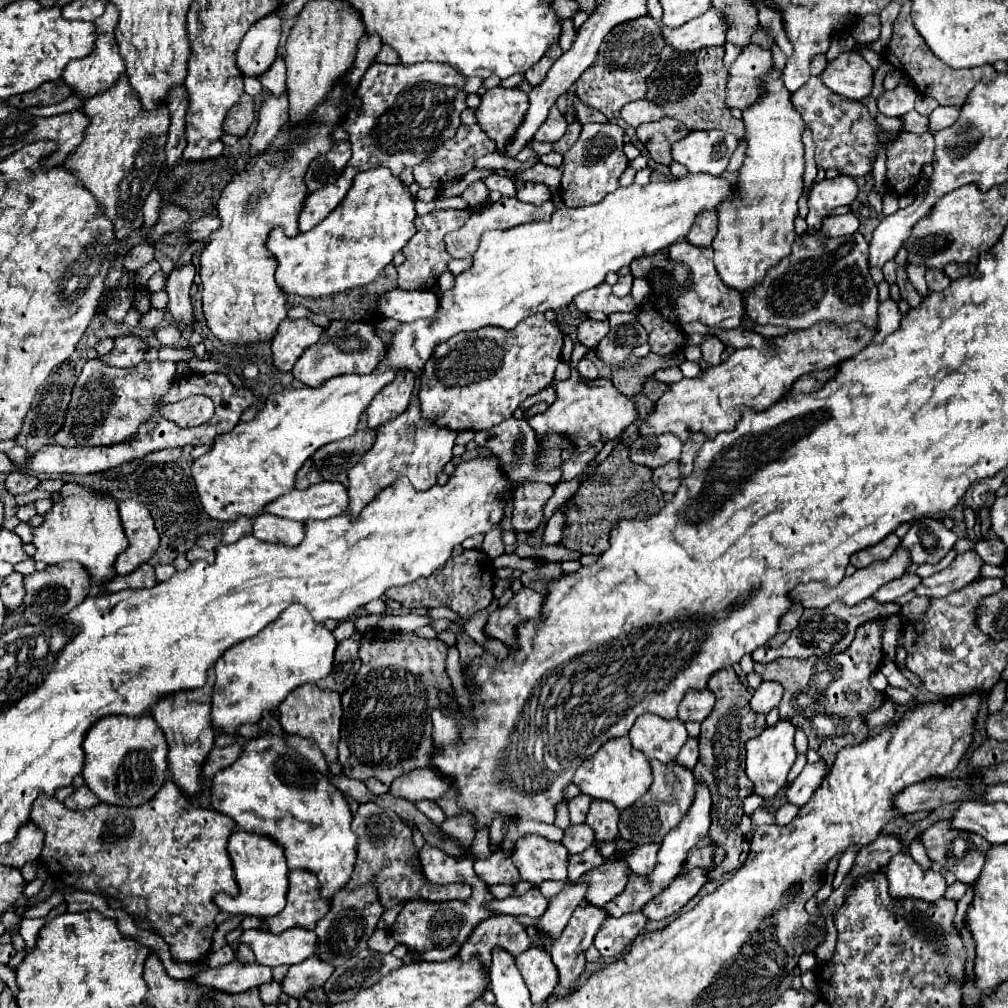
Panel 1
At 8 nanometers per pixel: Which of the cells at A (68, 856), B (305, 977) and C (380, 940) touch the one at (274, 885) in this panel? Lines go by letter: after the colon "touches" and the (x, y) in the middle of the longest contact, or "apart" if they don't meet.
A: touches (232, 868)
B: apart
C: apart

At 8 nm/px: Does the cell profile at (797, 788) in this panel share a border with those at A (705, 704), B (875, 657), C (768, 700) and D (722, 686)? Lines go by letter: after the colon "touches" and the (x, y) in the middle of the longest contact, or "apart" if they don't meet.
A: apart
B: touches (825, 765)
C: apart
D: apart

